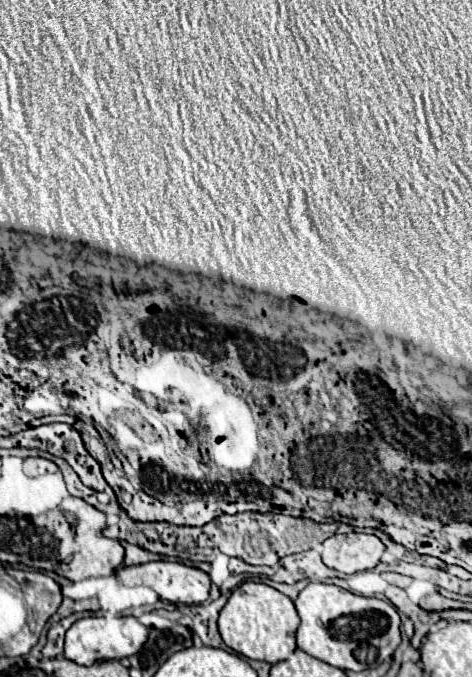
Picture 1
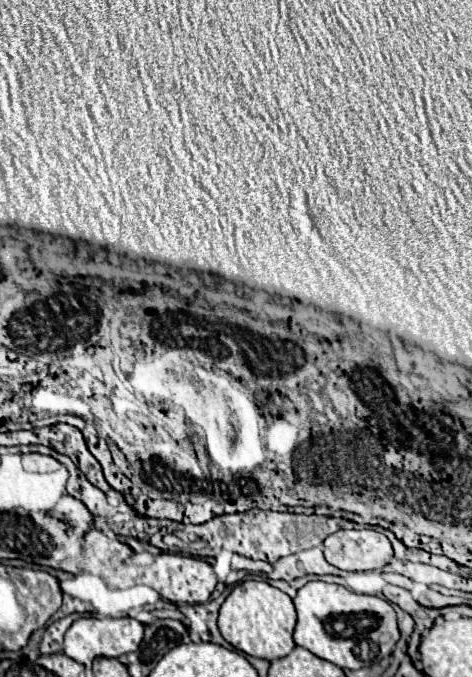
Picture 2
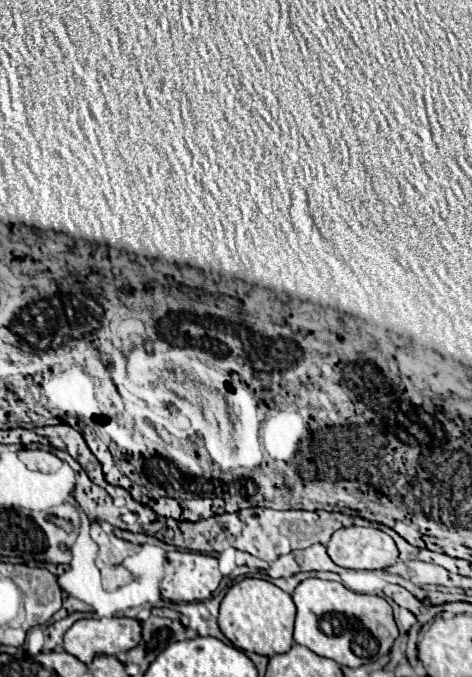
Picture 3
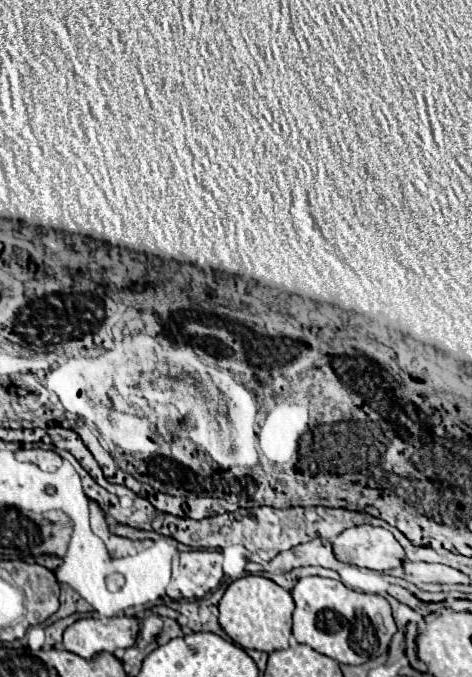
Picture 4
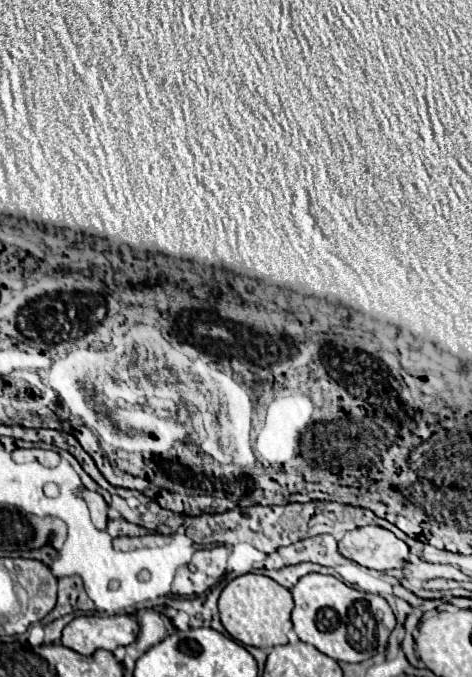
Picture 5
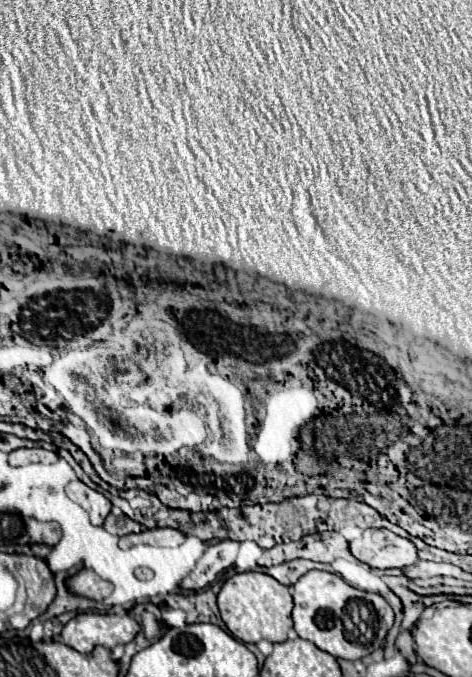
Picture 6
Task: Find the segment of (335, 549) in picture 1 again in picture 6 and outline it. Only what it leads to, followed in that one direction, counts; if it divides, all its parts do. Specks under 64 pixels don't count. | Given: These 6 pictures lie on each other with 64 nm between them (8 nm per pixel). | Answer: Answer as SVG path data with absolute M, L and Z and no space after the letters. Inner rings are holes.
M384 528L364 530L360 538L354 538L354 540L348 542L348 550L356 560L360 560L360 562L364 562L372 568L406 568L412 562L416 562L416 558L418 558L416 556L416 546L410 540L400 538L394 532L384 530Z

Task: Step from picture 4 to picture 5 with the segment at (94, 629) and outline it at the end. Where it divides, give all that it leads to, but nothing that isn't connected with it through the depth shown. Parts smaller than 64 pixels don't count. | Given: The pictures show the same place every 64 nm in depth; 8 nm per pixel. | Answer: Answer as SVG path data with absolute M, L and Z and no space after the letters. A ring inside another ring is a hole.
M78 616L62 632L62 644L82 656L96 650L116 650L136 640L140 626L134 616Z

